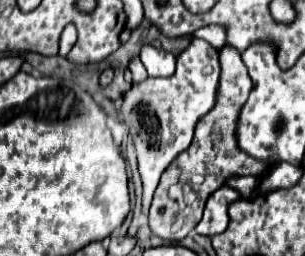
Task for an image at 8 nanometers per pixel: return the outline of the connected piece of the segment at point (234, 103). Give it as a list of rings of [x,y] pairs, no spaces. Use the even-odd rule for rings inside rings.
[[[223,46],[223,50],[219,52],[219,64],[221,64],[221,76],[219,76],[219,92],[217,92],[213,112],[211,114],[207,112],[199,120],[199,124],[195,126],[195,136],[193,136],[191,146],[175,158],[179,162],[175,162],[175,166],[171,166],[171,168],[175,168],[175,170],[171,170],[171,176],[177,176],[177,178],[161,182],[161,186],[171,184],[171,186],[181,186],[181,190],[185,190],[185,194],[181,198],[179,218],[177,218],[177,222],[181,222],[181,224],[173,224],[175,222],[173,212],[171,212],[171,218],[169,218],[167,210],[165,212],[161,210],[161,216],[159,216],[161,224],[173,226],[173,228],[163,228],[167,232],[165,236],[169,236],[169,240],[173,240],[175,236],[177,236],[177,240],[181,240],[183,236],[187,236],[197,226],[209,194],[213,194],[217,188],[221,188],[229,178],[233,178],[233,176],[259,176],[265,170],[263,162],[243,154],[235,142],[237,114],[239,114],[241,106],[245,104],[245,100],[251,92],[251,78],[249,78],[247,68],[241,60],[241,54],[231,46]],[[185,202],[189,202],[187,218],[185,218]]]

